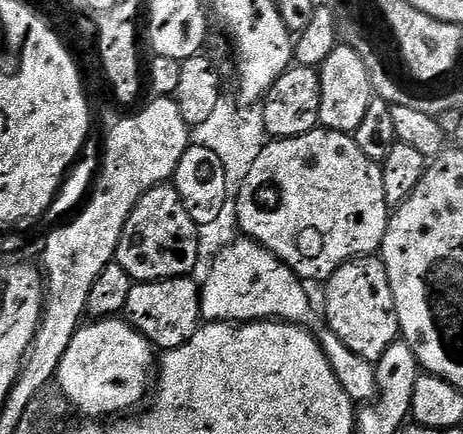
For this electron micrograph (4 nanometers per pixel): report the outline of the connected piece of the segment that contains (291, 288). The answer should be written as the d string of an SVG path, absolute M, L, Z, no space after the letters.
M244 236L238 237L238 242L233 242L217 259L213 262L213 267L209 270L205 282L201 286L201 317L206 323L211 322L228 322L230 324L244 324L246 322L263 322L266 320L276 320L279 322L288 322L290 324L305 324L309 318L309 294L305 291L306 283L298 278L297 273L293 271L287 264L283 264L272 252L262 248L258 242L254 242L251 238Z

